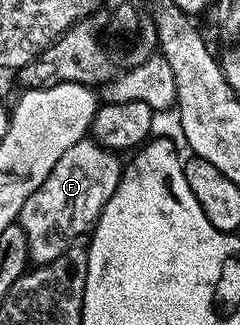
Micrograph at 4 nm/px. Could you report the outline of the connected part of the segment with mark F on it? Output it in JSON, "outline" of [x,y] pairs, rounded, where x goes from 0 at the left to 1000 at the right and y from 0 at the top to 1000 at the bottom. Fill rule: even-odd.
{"outline":[[[383,425],[333,431],[263,474],[263,486],[246,486],[246,498],[229,498],[229,523],[183,542],[142,575],[129,609],[96,622],[79,668],[88,705],[113,720],[121,797],[142,815],[167,818],[246,794],[246,782],[308,760],[317,726],[350,714],[358,723],[383,705],[463,597],[479,597],[508,526],[508,483],[425,455]]]}

